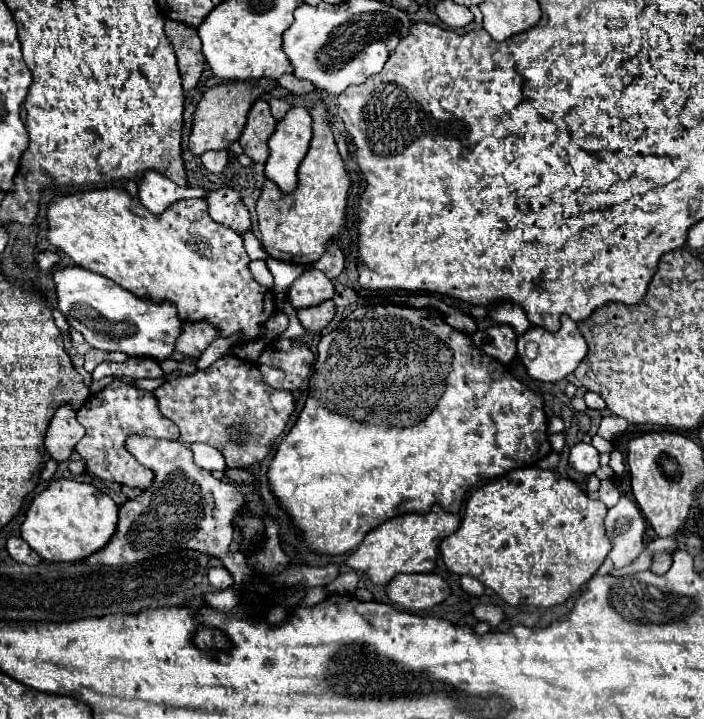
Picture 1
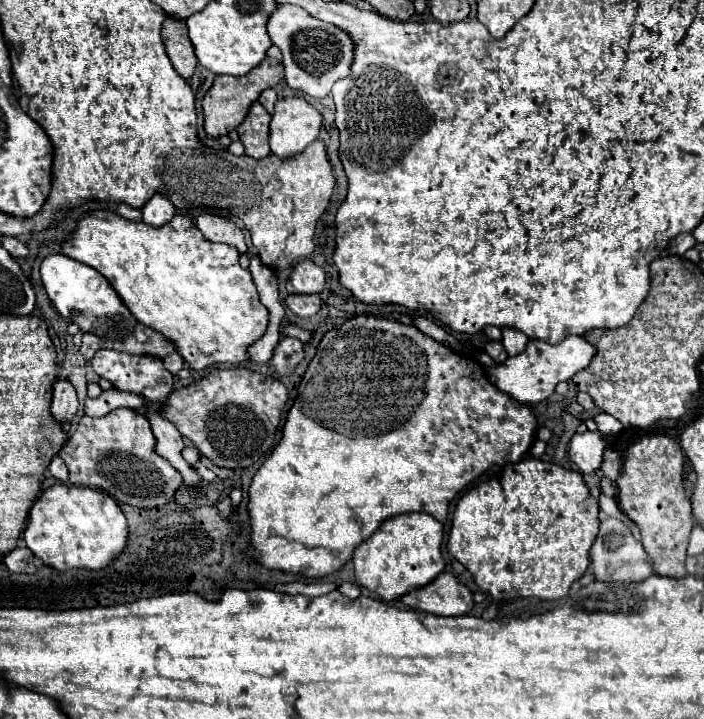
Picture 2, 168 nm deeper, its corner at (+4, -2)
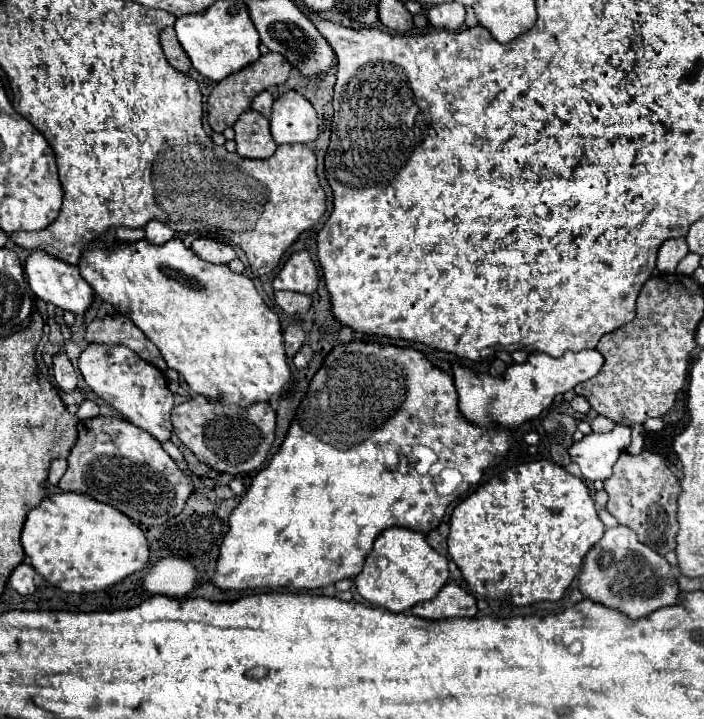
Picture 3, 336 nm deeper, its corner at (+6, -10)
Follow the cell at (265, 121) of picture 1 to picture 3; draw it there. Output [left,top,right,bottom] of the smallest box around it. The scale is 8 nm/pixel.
[233,110,277,158]

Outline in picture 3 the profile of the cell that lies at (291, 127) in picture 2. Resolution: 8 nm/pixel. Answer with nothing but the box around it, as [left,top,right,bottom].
[271,90,319,144]

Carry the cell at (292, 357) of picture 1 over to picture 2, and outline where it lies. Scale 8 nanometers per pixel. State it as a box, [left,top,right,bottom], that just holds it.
[269,338,303,378]

